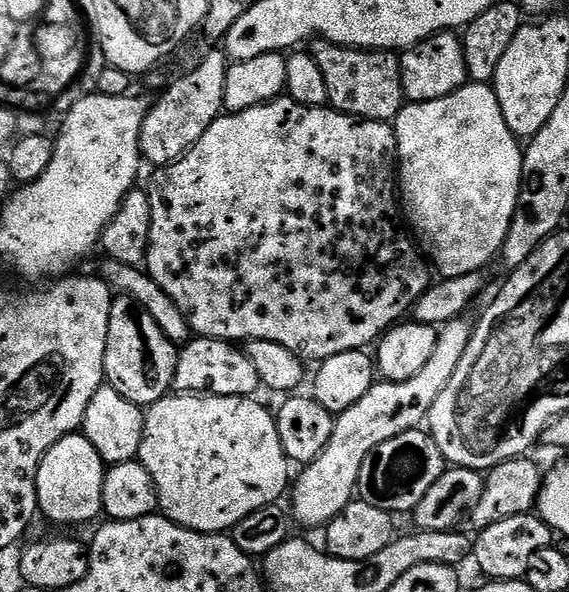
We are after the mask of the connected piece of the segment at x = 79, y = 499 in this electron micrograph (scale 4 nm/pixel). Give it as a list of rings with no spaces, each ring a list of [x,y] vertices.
[[[82,434],[63,436],[42,458],[36,475],[39,511],[56,524],[88,524],[102,512],[102,482],[106,465]]]

